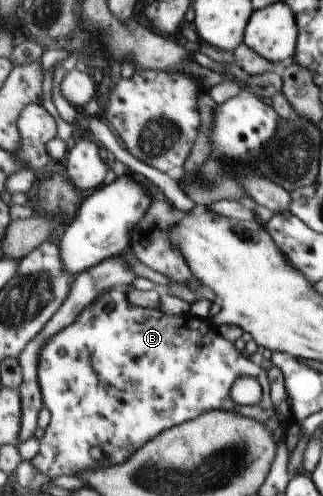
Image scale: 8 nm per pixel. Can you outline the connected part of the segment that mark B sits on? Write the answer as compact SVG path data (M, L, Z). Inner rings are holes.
M122 289L111 290L100 297L95 304L85 309L73 325L70 325L61 333L53 336L41 350L38 374L44 397L44 407L51 413L51 420L48 426L45 427L45 433L40 440L40 454L31 460L31 465L33 465L37 471L51 477L51 479L59 477L59 475L79 475L80 477L88 468L105 468L107 466L125 463L139 448L142 448L160 433L197 419L199 416L213 410L233 412L234 414L241 414L246 418L260 421L263 425L267 426L267 429L270 429L270 432L274 435L279 445L285 440L286 429L284 428L284 421L280 413L275 409L275 404L272 400L272 385L270 384L269 373L267 373L267 366L268 364L265 364L264 367L261 367L261 364L257 365L257 363L253 363L253 361L249 359L249 355L246 355L243 351L237 351L237 347L235 347L231 341L223 339L223 337L219 335L217 325L215 325L209 317L202 318L195 314L170 316L156 308L146 308L131 304L129 297L127 297L127 294ZM241 376L256 377L261 382L264 389L264 396L257 405L242 406L233 401L231 390L233 384ZM93 447L99 447L103 451L103 457L99 460L93 460L89 456L88 449L93 449Z

